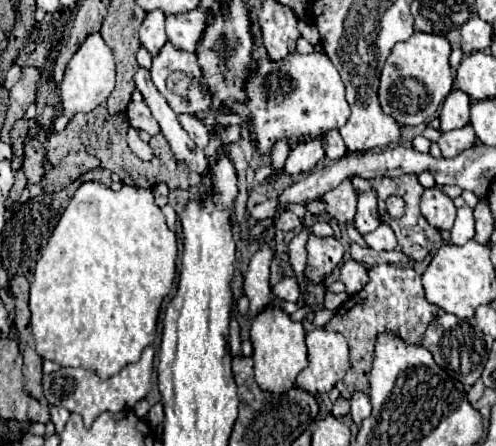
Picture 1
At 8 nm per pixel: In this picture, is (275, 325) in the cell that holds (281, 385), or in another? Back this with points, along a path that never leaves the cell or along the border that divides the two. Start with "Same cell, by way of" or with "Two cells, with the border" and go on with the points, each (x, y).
Same cell, by way of (282, 355)

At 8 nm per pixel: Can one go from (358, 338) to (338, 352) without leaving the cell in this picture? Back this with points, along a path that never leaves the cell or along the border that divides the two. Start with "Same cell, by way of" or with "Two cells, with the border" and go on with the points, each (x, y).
Two cells, with the border (324, 328), (328, 331), (343, 334), (347, 339), (350, 350), (350, 366), (345, 377), (340, 382), (337, 382), (336, 386)

